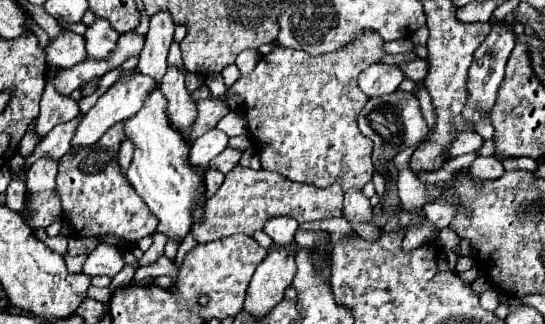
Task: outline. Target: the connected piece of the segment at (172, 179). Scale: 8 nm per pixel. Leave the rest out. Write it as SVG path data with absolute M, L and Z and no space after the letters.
M153 90L145 106L127 120L125 136L135 142L135 154L131 166L127 168L127 180L159 218L157 232L183 242L191 232L193 212L205 200L207 188L203 176L189 164L191 144L183 132L171 124L171 118L167 116L167 100L159 90Z

